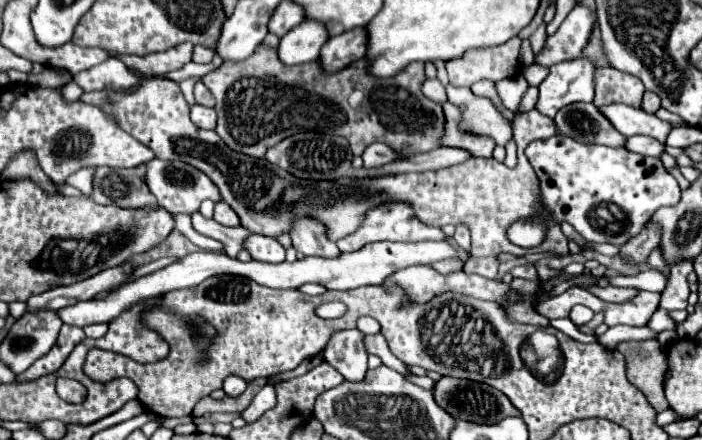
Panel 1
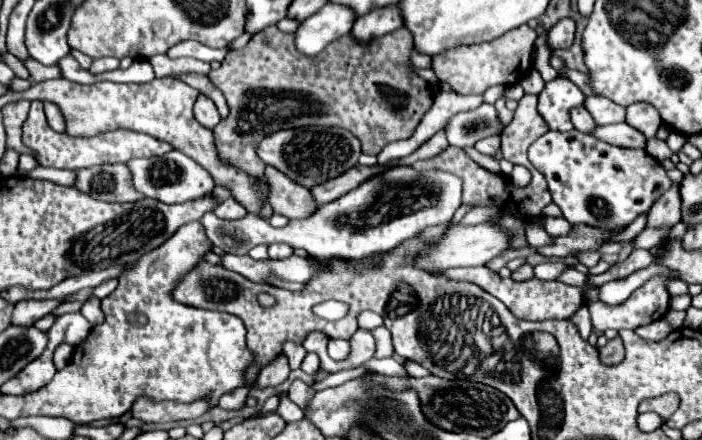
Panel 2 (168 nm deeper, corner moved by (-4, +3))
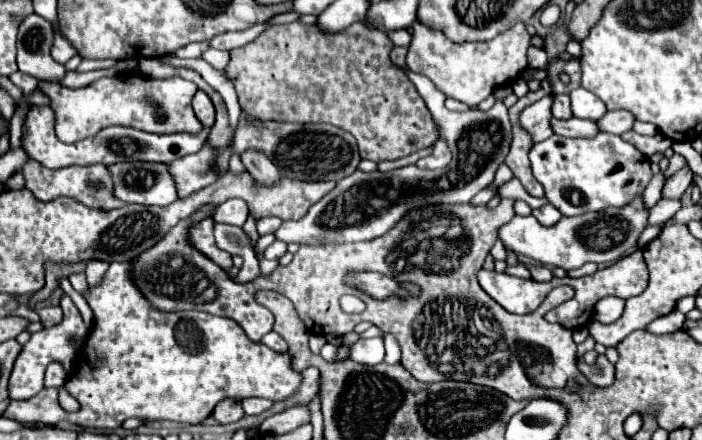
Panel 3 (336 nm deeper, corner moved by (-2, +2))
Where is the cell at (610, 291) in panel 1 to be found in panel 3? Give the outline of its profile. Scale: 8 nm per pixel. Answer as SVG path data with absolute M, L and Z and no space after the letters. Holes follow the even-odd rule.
M528 265L528 269L530 269L534 281L550 281L550 279L554 279L552 269L548 269L548 267L542 267L542 265Z

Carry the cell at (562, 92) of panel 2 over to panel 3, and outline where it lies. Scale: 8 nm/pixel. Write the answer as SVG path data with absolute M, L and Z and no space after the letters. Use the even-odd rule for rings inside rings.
M546 95L544 99L526 107L520 115L520 123L532 135L534 143L544 141L546 137L554 135L552 123L550 123L552 121L552 101L554 101L554 95Z

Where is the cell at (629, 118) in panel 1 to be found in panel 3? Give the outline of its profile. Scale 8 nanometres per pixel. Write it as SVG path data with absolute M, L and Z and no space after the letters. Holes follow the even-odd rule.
M578 87L570 93L570 99L572 99L572 113L574 117L580 117L580 119L592 119L592 121L598 121L606 115L606 105L594 97L594 93L588 93L586 89Z

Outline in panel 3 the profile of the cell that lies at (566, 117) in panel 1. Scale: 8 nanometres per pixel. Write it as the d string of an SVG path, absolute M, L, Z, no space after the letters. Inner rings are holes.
M554 95L554 105L552 105L552 115L556 119L572 119L572 109L570 109L570 97L568 95Z

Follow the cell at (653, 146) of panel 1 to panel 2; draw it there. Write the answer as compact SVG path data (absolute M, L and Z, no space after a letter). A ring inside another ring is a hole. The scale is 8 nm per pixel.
M608 124L608 126L596 126L592 132L598 140L604 140L608 144L624 146L624 148L644 148L646 136L642 132L636 132L636 128L630 128L628 124Z

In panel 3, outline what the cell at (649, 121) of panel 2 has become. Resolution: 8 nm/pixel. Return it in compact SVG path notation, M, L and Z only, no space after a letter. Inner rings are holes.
M608 111L606 117L602 117L602 121L598 121L602 131L614 133L614 135L622 135L622 133L630 131L634 123L636 123L636 117L630 111Z

